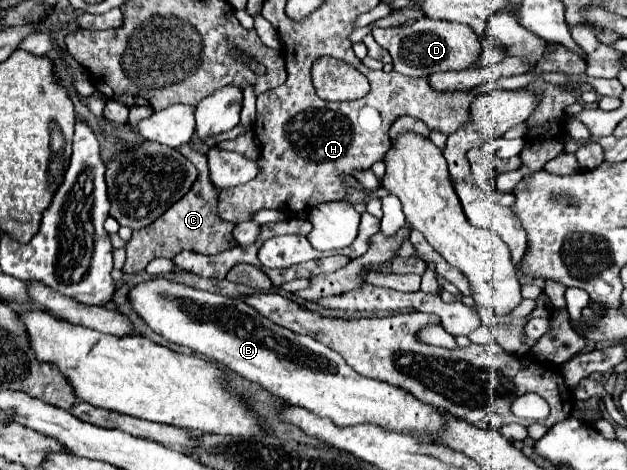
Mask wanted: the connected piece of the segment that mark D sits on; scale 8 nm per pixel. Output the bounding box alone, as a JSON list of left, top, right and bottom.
[372,17,482,77]

